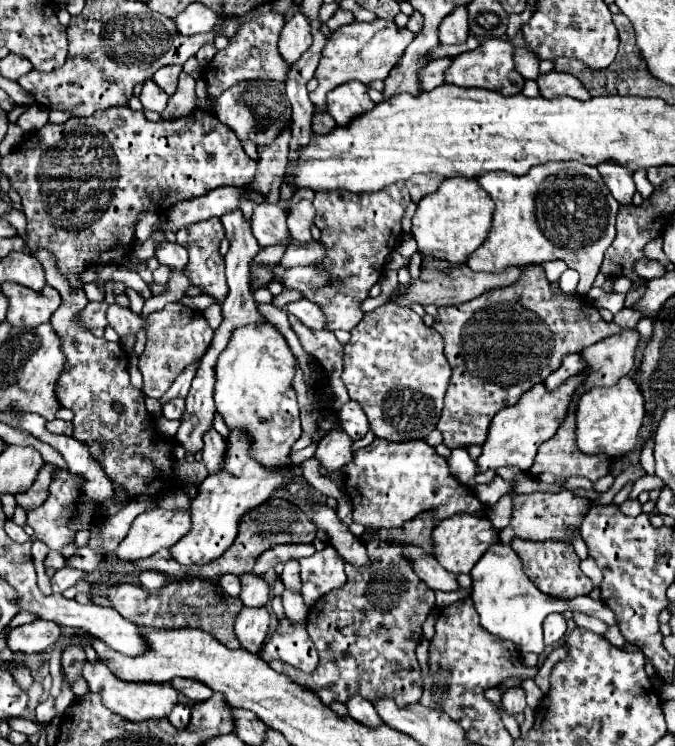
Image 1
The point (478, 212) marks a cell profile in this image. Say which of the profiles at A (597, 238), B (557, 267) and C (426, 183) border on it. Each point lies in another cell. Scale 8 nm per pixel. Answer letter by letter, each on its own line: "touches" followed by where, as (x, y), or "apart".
A: touches (491, 217)
B: apart
C: touches (432, 193)

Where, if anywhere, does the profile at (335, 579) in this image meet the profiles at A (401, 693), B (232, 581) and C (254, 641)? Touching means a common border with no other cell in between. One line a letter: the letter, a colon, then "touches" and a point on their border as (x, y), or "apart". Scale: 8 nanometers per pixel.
A: touches (333, 589)
B: apart
C: apart

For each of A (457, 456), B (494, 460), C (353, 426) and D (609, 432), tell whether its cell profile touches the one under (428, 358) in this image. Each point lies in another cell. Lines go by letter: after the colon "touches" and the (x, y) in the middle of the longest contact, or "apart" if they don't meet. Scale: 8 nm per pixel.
A: apart
B: apart
C: touches (363, 410)
D: apart

